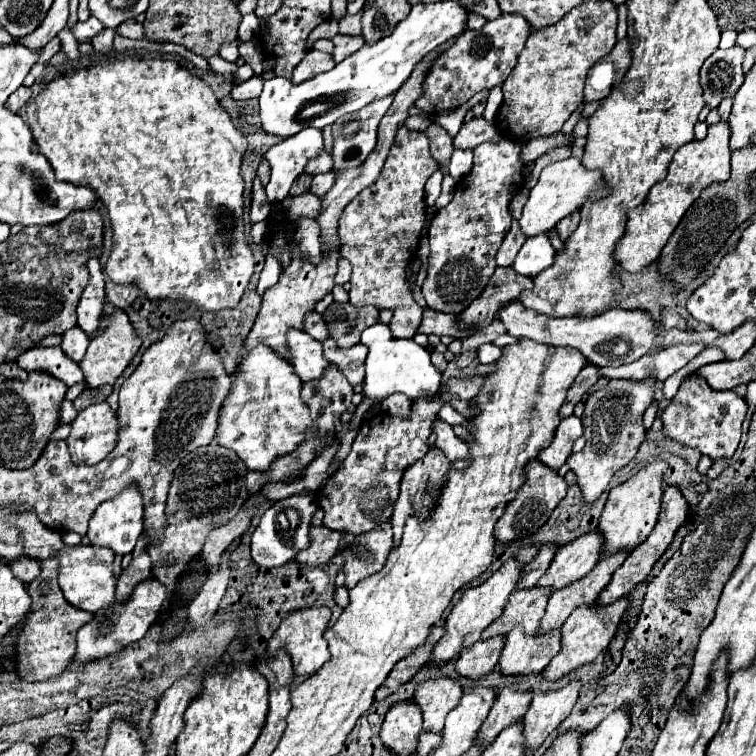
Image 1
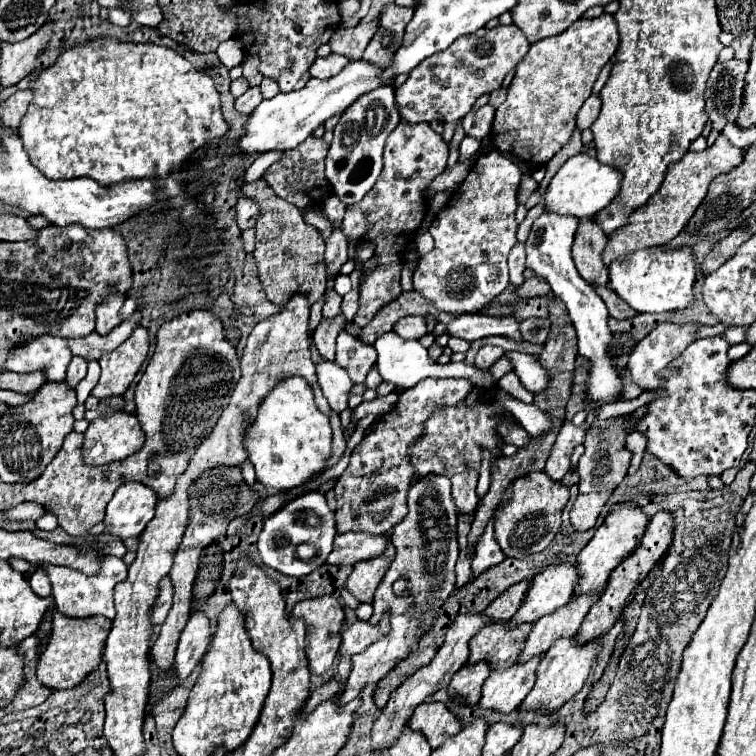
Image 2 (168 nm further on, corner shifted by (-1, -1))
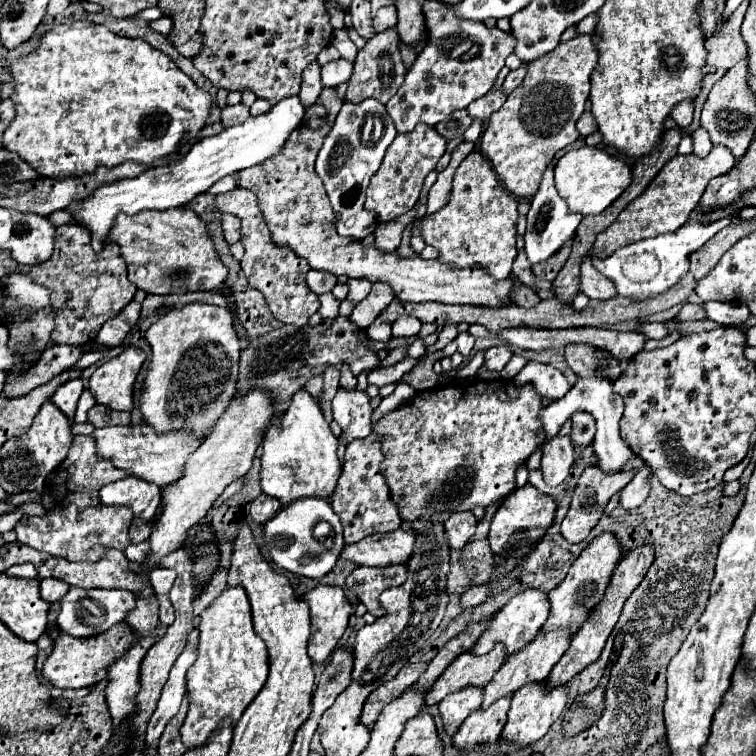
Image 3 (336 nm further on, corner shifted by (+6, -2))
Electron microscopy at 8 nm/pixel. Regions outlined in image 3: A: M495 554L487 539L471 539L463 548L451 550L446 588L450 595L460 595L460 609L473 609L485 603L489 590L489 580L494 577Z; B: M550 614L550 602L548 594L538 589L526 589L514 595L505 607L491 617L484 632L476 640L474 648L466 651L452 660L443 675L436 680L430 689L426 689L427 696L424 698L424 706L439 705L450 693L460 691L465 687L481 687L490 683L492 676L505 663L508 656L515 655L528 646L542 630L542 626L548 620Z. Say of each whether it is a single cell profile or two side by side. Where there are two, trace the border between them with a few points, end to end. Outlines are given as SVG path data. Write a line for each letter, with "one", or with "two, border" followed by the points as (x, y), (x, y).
A: two, border (488, 582), (471, 586), (460, 596)
B: two, border (470, 652), (476, 655), (484, 654), (499, 643), (503, 647), (506, 657)

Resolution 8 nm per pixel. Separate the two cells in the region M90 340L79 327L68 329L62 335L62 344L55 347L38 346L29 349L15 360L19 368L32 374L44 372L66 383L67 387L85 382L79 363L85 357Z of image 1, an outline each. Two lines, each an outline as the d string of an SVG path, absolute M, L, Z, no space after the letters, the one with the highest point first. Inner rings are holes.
M73 327L73 329L68 329L62 335L62 348L63 353L66 353L70 357L71 361L74 361L76 364L82 362L82 358L85 357L86 350L88 350L90 340L88 334L79 327Z
M38 346L29 349L15 360L19 368L32 374L33 372L44 372L47 376L55 377L66 383L67 387L85 382L79 364L70 360L63 353L62 348Z

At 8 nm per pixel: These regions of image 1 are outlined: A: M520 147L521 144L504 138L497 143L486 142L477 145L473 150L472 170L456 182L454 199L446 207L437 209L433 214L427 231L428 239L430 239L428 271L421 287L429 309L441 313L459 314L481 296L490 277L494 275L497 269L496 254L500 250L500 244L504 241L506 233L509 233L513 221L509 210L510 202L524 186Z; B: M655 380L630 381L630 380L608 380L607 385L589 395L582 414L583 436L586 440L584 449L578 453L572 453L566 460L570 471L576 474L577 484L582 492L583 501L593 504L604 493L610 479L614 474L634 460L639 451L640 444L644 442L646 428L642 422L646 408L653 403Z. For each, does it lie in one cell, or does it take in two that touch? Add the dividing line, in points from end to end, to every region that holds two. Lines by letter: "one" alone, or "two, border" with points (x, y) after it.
A: one
B: one

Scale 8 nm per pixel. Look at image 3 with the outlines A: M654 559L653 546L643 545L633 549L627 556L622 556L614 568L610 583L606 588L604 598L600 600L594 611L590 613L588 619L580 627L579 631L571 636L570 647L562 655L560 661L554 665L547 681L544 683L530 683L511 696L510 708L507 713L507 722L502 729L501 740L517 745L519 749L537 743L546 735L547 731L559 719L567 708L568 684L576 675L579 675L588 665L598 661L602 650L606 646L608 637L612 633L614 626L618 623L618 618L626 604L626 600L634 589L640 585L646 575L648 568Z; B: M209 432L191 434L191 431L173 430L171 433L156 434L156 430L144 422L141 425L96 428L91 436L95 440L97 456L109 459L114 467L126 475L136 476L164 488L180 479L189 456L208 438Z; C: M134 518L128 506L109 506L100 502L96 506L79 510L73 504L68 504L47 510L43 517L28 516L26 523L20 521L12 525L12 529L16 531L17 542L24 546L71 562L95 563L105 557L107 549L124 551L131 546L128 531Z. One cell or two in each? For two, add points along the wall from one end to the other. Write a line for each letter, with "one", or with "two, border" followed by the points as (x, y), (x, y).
A: two, border (546, 682), (544, 689), (546, 691), (551, 691), (559, 685), (567, 686)
B: one
C: one

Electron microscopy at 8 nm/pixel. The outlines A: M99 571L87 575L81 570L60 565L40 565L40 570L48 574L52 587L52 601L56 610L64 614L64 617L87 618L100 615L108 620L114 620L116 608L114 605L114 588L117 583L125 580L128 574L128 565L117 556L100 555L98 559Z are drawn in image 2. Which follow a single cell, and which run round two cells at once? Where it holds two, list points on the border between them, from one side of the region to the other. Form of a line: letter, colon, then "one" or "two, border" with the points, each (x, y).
A: one

